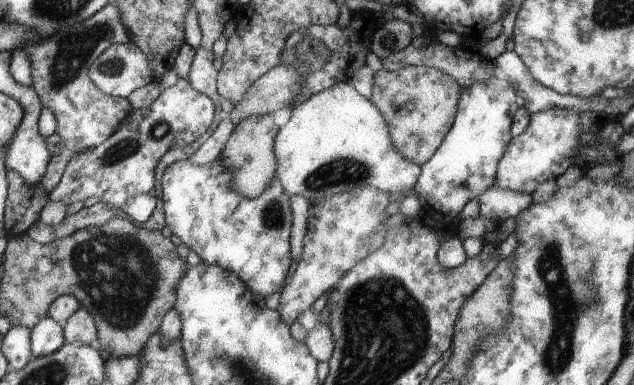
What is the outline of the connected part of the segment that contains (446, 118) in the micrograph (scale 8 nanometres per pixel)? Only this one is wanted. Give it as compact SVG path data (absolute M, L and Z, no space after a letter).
M408 65L396 71L378 71L370 101L388 122L394 145L406 158L422 166L443 144L444 136L455 124L462 87L438 69L425 65Z

